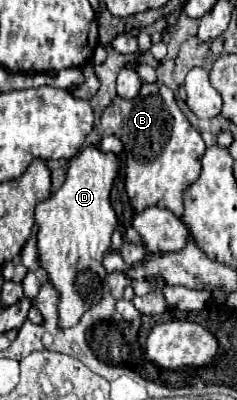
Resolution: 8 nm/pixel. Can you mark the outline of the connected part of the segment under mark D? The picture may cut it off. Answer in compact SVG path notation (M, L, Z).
M86 147L80 151L80 155L72 159L64 185L54 195L50 195L46 201L40 201L36 205L38 261L40 261L40 267L48 273L48 281L52 283L52 287L60 293L60 303L58 303L58 327L60 329L78 325L80 317L104 297L102 283L106 277L106 269L102 265L102 259L110 251L110 237L118 223L116 213L110 205L110 189L112 189L116 171L118 171L118 159L114 153L104 155L98 151L98 147Z

